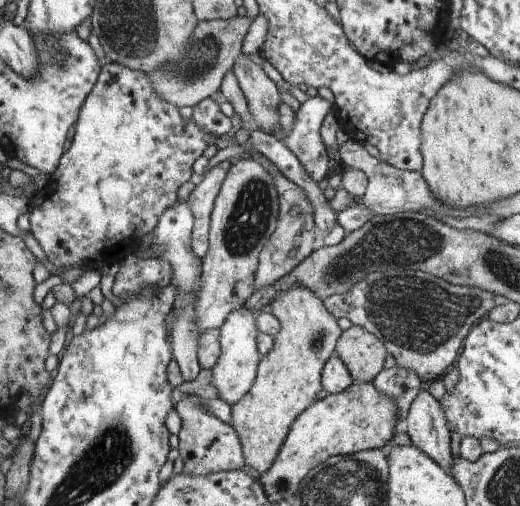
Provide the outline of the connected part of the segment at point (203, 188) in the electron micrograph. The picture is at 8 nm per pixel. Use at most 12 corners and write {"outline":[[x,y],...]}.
{"outline":[[232,160],[204,175],[189,195],[194,215],[192,251],[208,251],[211,213]]}

